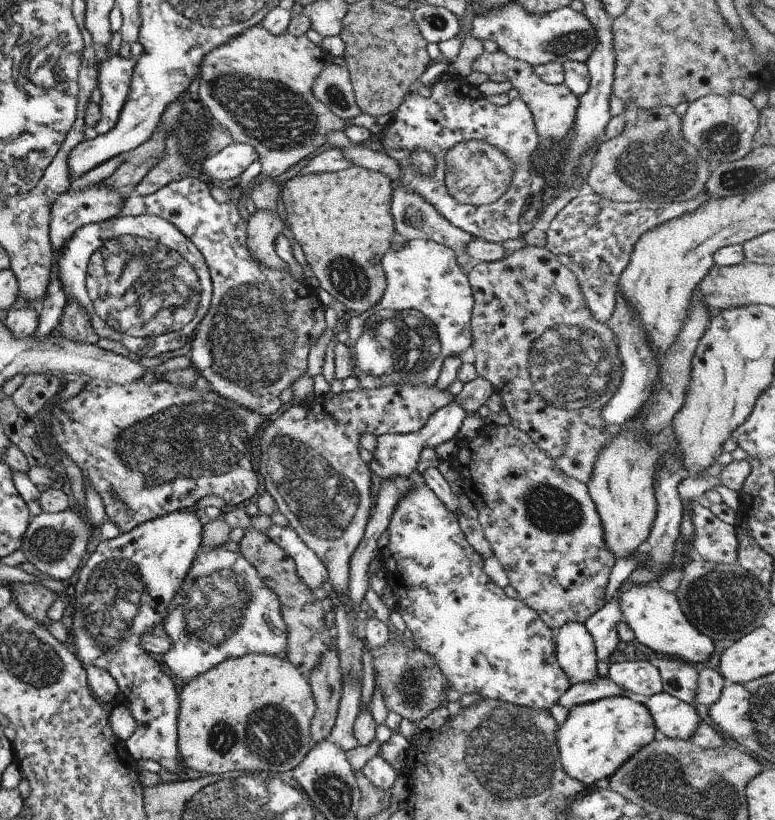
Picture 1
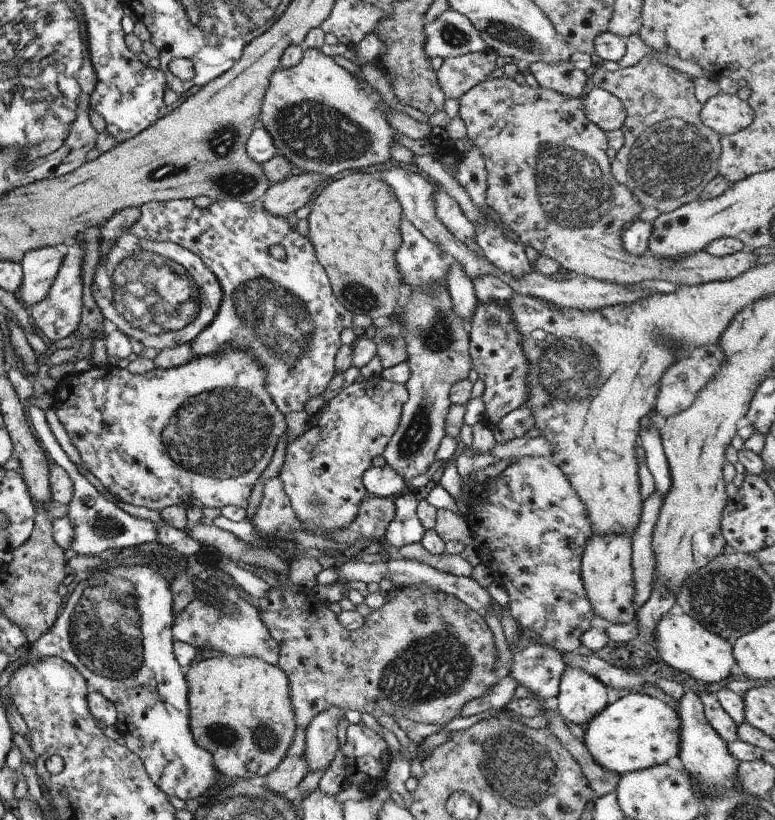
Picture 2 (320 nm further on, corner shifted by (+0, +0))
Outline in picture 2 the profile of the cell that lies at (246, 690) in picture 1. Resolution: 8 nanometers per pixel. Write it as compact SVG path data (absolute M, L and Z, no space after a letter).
M224 654L196 660L184 671L192 737L197 746L209 751L217 772L247 780L273 770L294 737L286 674L257 657Z

